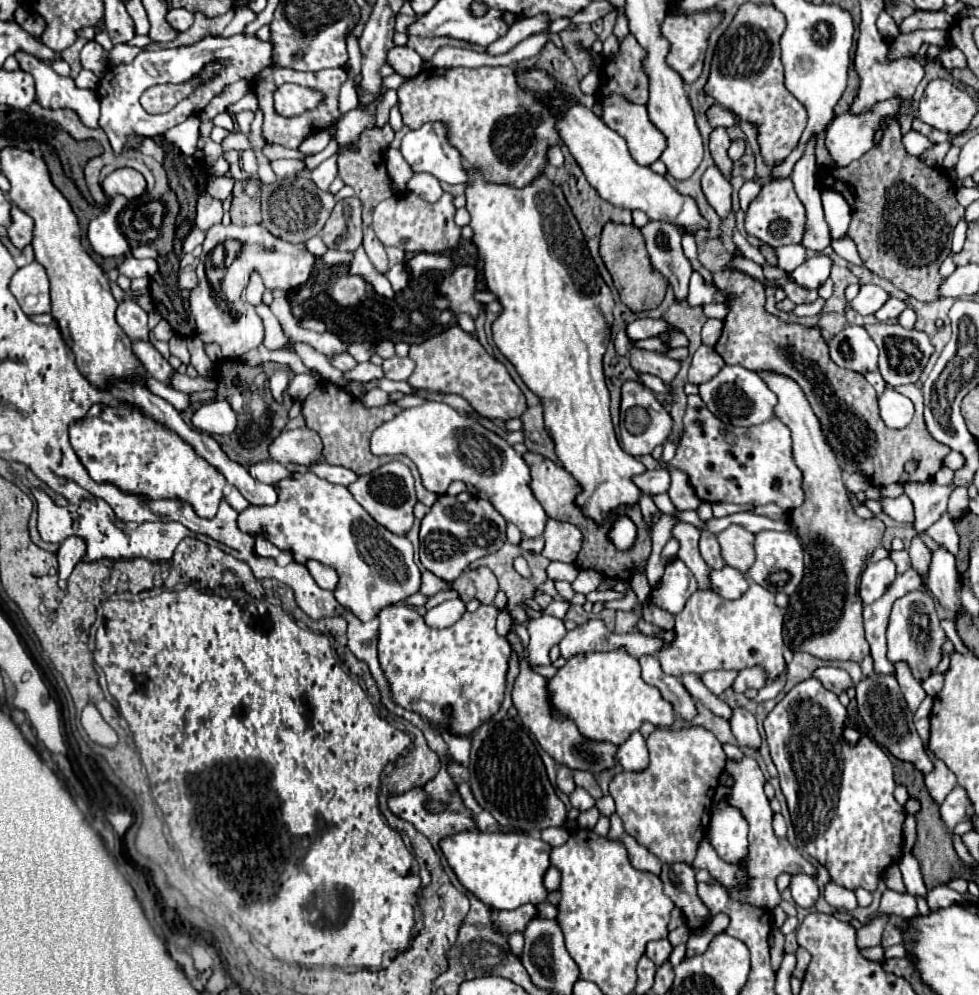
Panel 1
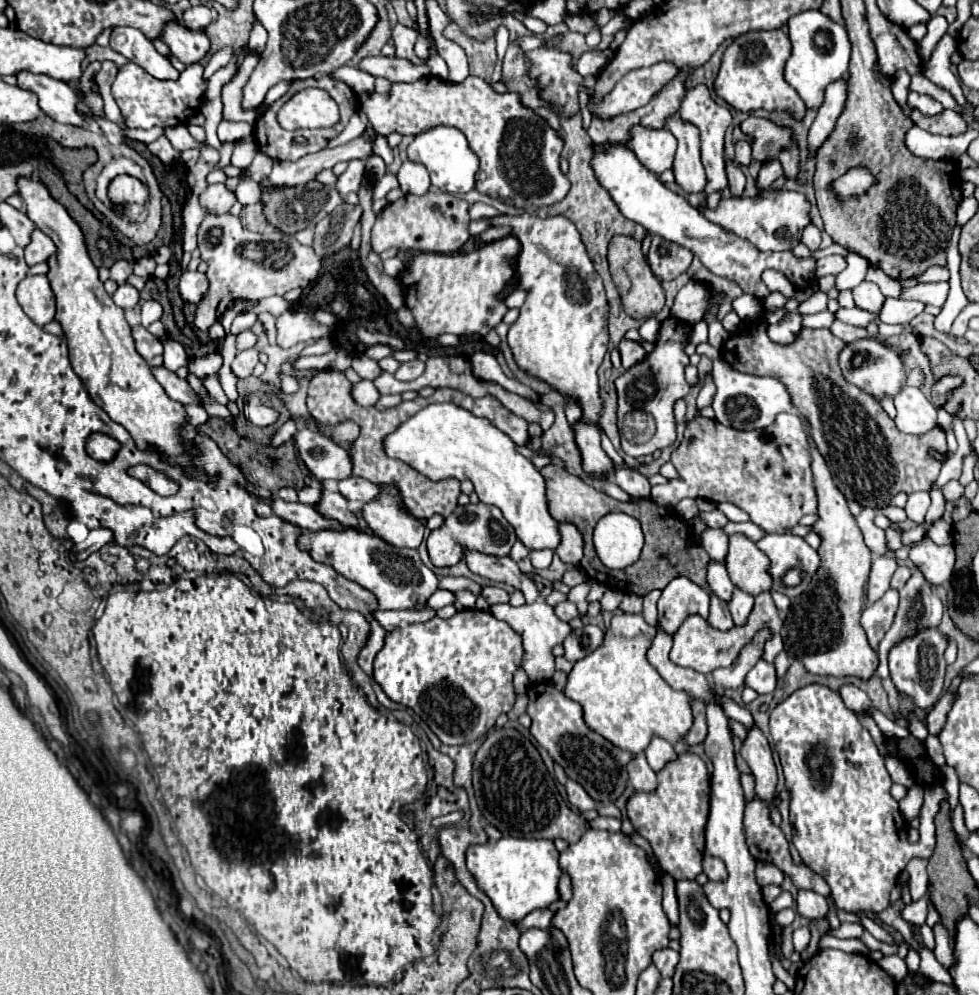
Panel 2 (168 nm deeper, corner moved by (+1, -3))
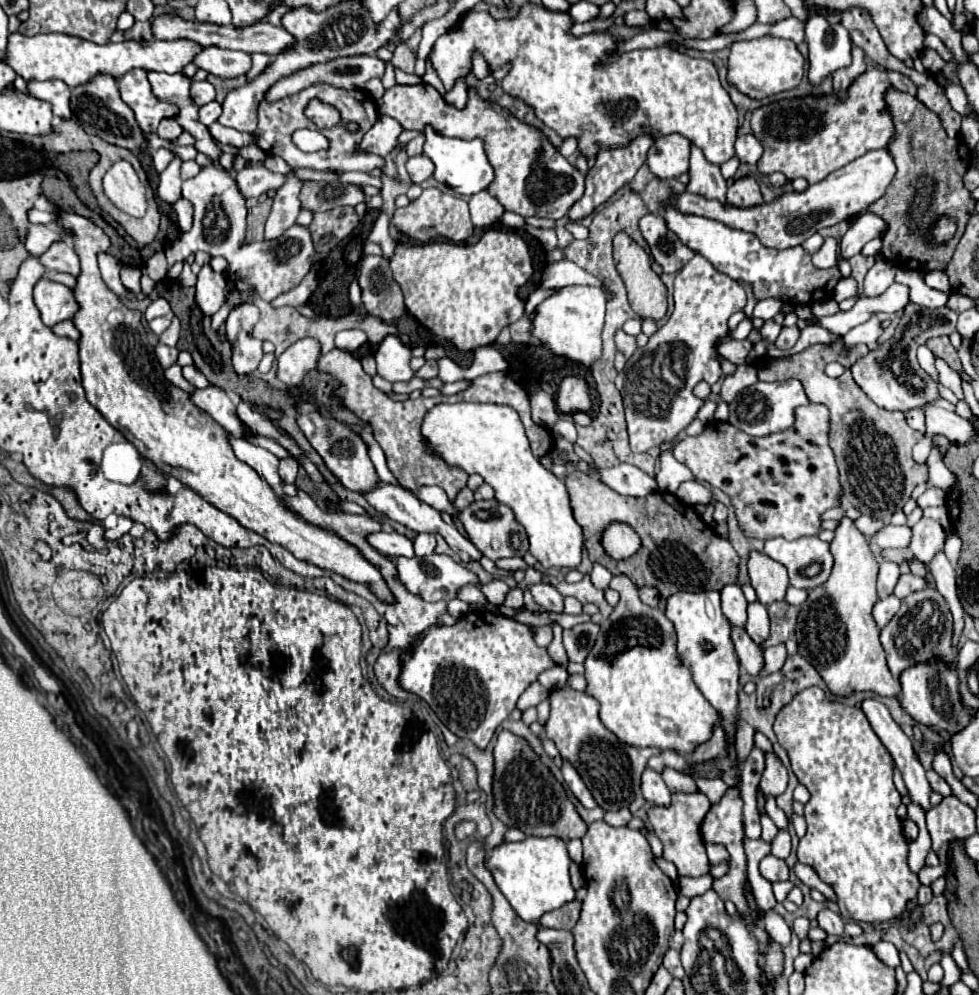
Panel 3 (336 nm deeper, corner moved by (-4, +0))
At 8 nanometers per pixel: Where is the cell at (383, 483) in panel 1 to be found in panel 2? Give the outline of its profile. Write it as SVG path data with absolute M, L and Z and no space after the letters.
M382 486L382 490L390 494L390 502L370 502L370 506L364 506L366 524L396 548L418 548L424 540L424 526L394 506L394 502L402 502L394 486Z

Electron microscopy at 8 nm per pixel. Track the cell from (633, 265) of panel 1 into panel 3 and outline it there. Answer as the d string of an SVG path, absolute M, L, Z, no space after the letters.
M617 233L613 239L613 255L615 255L615 265L617 271L627 287L629 293L629 303L631 309L641 317L641 319L661 319L667 313L667 287L663 285L663 281L659 279L657 273L653 273L651 269L651 261L649 255L645 253L645 249L641 245L637 245L627 233Z

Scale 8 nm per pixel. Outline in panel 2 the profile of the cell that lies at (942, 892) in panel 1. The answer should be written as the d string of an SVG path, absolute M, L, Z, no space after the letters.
M938 924L938 926L934 928L934 936L936 936L934 956L936 956L936 960L938 960L946 970L950 970L950 968L956 964L956 960L954 960L952 948L950 948L950 938L948 938L948 934L946 934L946 928L944 928L942 924Z

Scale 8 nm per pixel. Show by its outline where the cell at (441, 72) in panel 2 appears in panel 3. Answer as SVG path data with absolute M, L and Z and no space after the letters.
M535 5L523 7L521 13L519 13L515 19L501 19L501 21L495 21L489 13L467 13L467 15L461 17L457 29L447 31L445 35L441 35L441 37L435 41L433 51L431 51L431 61L433 61L433 67L437 69L437 75L441 77L441 81L443 81L443 85L445 85L447 91L453 87L453 83L455 83L457 77L469 75L469 71L471 71L471 53L473 53L475 49L479 49L479 51L485 55L485 61L487 61L487 65L489 65L491 69L499 69L503 63L511 61L513 67L511 67L511 71L505 75L505 79L503 79L503 83L501 83L503 89L505 89L509 95L519 97L521 101L525 101L527 105L531 105L531 107L535 109L537 117L539 117L541 121L545 121L553 131L557 131L559 137L567 139L567 137L577 137L577 135L579 135L579 151L581 151L583 155L597 155L597 151L599 151L601 147L619 147L619 145L625 145L625 143L629 143L635 135L639 135L639 133L643 131L643 127L647 127L649 131L659 131L661 135L681 133L683 137L687 137L689 141L693 141L697 147L701 147L703 153L705 153L705 157L707 157L707 161L713 163L713 165L723 165L725 161L729 161L729 159L735 155L735 139L737 139L737 127L739 127L739 125L737 125L737 109L735 109L733 101L729 99L727 91L721 87L719 77L717 77L717 69L715 69L715 65L713 65L711 61L693 59L693 57L689 57L689 55L677 51L677 49L669 49L669 47L629 51L629 53L621 55L619 59L613 59L613 57L611 57L611 51L615 49L615 39L613 39L611 35L607 35L607 33L591 33L591 35L583 35L583 37L573 37L573 35L569 33L571 23L573 23L573 21L571 21L569 13L555 13L555 11L547 11L547 9L543 9L543 7L535 7Z

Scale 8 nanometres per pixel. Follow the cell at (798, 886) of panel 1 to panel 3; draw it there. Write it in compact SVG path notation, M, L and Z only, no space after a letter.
M821 909L819 915L817 915L817 921L819 921L819 927L825 929L829 935L843 935L843 919L831 911L831 909Z

